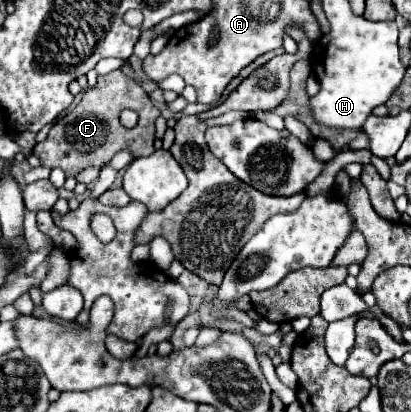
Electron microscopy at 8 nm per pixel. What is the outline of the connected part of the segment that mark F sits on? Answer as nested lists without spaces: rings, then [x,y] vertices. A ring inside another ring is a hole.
[[[112,71],[98,77],[94,89],[84,91],[82,101],[66,117],[58,119],[46,141],[38,143],[32,153],[40,159],[44,167],[60,167],[68,177],[76,177],[86,167],[106,165],[118,151],[128,149],[134,157],[148,157],[154,153],[154,121],[160,115],[158,107],[152,103],[148,93],[134,79],[126,77],[122,71]],[[134,109],[140,115],[140,121],[134,129],[120,125],[120,111]]]

